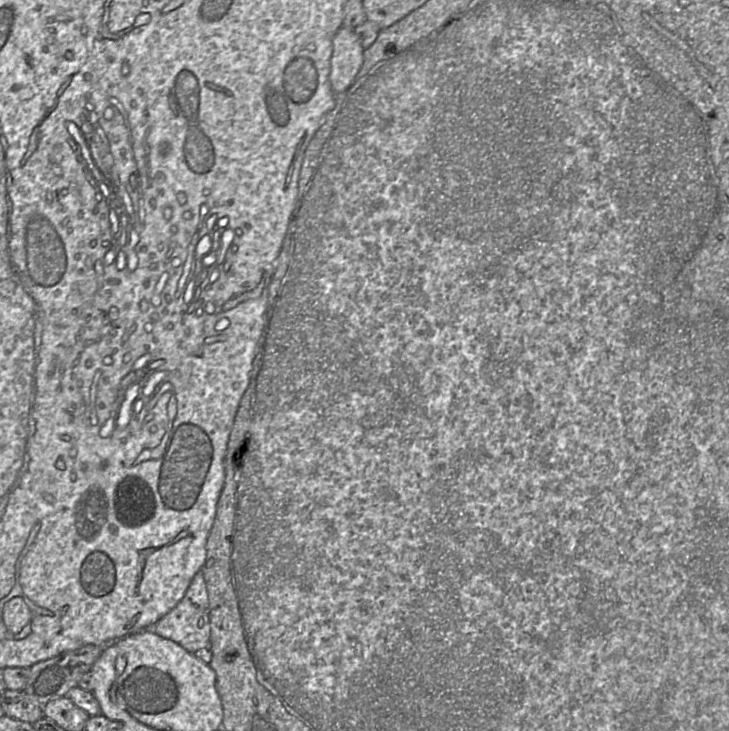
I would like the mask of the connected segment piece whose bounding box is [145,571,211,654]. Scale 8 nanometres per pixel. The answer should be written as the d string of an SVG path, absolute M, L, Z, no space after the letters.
M201 571L193 577L184 597L177 606L154 625L146 628L145 631L170 639L192 654L197 650L208 646L211 633L209 599L205 579Z

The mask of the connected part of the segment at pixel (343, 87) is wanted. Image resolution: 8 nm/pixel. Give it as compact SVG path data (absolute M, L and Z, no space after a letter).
M340 27L332 39L330 84L335 94L346 93L353 85L363 64L363 51L353 30Z

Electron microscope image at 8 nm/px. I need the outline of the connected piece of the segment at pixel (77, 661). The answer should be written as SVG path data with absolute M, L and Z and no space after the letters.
M87 645L33 664L29 667L29 677L23 691L41 705L66 697L68 691L77 687L82 677L90 672L104 647Z

